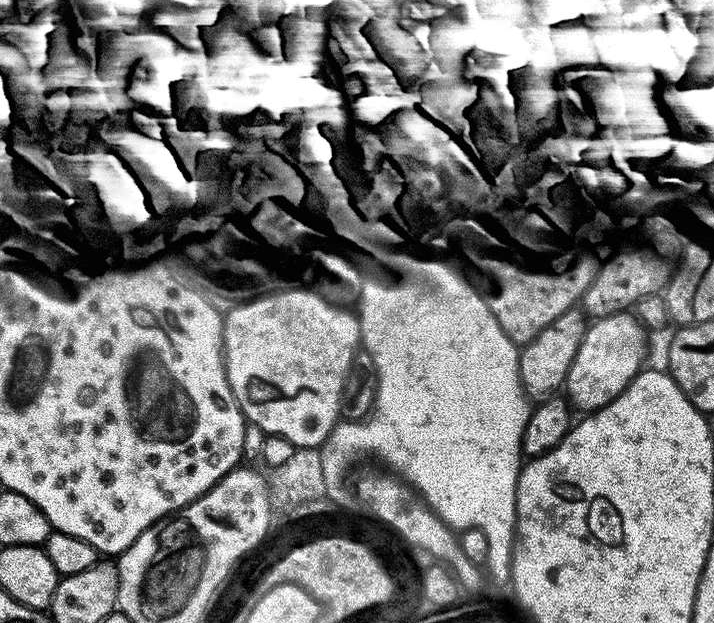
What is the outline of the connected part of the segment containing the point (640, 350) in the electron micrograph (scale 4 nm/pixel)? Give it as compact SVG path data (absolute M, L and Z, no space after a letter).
M627 311L616 312L612 316L601 316L589 323L588 333L574 356L574 362L568 371L566 389L574 396L573 403L585 408L591 414L598 408L605 408L611 400L618 398L622 390L632 383L633 378L645 371L648 360L649 329Z

